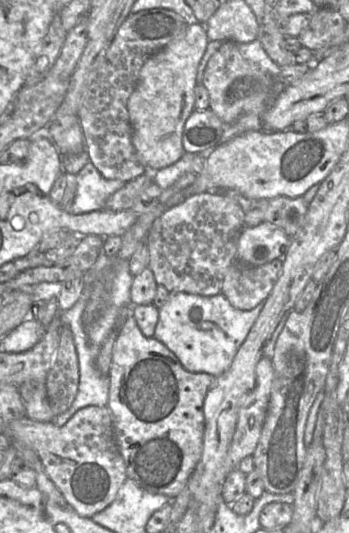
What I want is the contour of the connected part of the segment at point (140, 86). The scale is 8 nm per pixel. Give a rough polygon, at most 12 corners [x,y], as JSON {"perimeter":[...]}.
{"perimeter":[[203,24],[152,54],[127,102],[152,171],[185,153]]}

